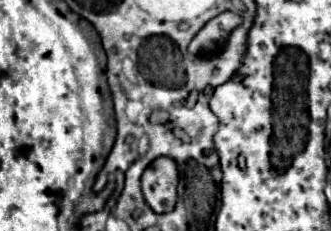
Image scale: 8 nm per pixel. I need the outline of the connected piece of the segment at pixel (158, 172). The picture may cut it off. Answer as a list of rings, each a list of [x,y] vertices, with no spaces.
[[[158,157],[142,173],[142,193],[154,213],[170,213],[176,205],[178,169],[168,157]]]

